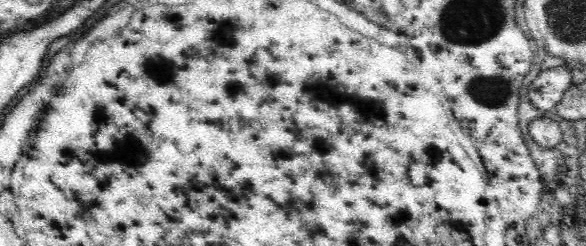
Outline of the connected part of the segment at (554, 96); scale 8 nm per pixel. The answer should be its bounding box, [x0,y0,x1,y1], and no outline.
[523,66,570,112]

